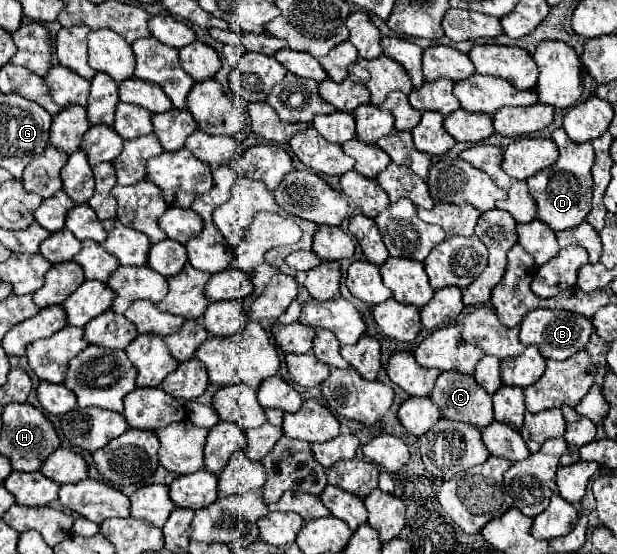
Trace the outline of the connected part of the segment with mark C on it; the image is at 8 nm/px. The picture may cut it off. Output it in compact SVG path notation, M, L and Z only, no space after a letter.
M458 371L440 373L430 399L438 403L446 419L464 421L478 429L484 429L494 421L492 397L474 381L472 375Z

